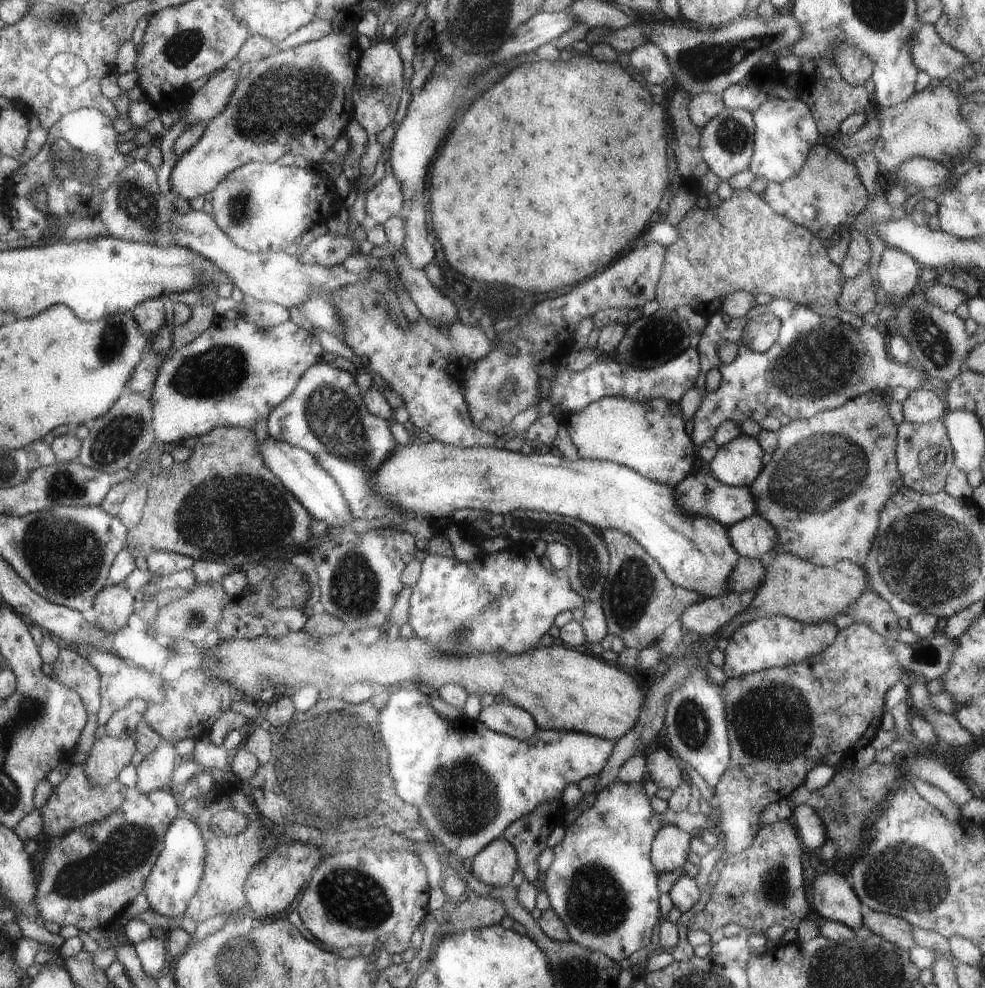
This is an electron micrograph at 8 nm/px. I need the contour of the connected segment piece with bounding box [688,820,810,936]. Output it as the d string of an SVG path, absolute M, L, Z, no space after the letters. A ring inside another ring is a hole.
M788 820L759 827L751 844L736 855L725 857L723 868L718 872L718 878L712 885L710 897L699 912L689 918L688 930L704 930L713 936L728 924L734 922L749 933L763 933L769 926L778 925L785 930L793 930L803 919L803 914L809 914L810 908L803 898L803 869L801 869L800 849L802 844L795 834L794 827Z

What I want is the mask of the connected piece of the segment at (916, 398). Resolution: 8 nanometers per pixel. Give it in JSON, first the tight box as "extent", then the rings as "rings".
{"extent":[900,385,946,423],"rings":[[[928,385],[910,390],[900,403],[902,420],[908,423],[942,418],[946,409],[940,393]]]}

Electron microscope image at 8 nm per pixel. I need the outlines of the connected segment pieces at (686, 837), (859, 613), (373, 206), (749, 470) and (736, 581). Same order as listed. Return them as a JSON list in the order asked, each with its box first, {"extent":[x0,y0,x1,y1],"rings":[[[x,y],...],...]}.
[{"extent":[650,826,692,873],"rings":[[[661,826],[650,844],[650,862],[658,873],[679,870],[686,861],[692,834],[676,826]]]},{"extent":[842,588,901,640],"rings":[[[867,588],[842,613],[843,623],[853,622],[869,626],[873,632],[889,640],[895,640],[901,630],[897,619],[898,616],[891,610],[889,603]]]},{"extent":[364,172,405,222],"rings":[[[391,172],[367,191],[364,202],[370,222],[387,222],[404,211],[405,200],[401,184],[398,184],[397,178]]]},{"extent":[709,433,762,487],"rings":[[[741,433],[718,446],[709,463],[710,475],[724,485],[748,487],[762,470],[761,456],[755,438]]]},{"extent":[727,556,765,592],"rings":[[[739,556],[737,564],[727,576],[727,591],[741,592],[759,588],[765,574],[762,562],[761,558],[751,559]]]}]

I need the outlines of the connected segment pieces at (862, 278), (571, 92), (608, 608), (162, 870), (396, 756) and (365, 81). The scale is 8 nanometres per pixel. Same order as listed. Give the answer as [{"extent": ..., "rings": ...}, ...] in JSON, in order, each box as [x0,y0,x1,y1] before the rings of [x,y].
[{"extent":[837,271,877,317],"rings":[[[863,271],[844,279],[837,297],[837,306],[839,310],[861,317],[877,307],[874,294],[871,276],[867,271]]]},{"extent":[431,56,665,292],"rings":[[[575,56],[569,58],[569,62],[535,60],[513,68],[501,80],[491,84],[479,98],[471,102],[471,108],[457,120],[455,130],[443,144],[443,154],[439,154],[439,162],[435,162],[435,170],[431,170],[431,222],[437,238],[443,244],[447,260],[461,274],[473,280],[509,284],[525,292],[551,292],[585,280],[587,276],[605,268],[613,258],[617,258],[617,254],[645,230],[647,220],[651,218],[663,196],[665,184],[665,114],[661,106],[651,102],[651,96],[647,110],[647,90],[631,80],[617,64],[597,64],[589,56]]]},{"extent":[599,530,698,649],"rings":[[[601,530],[601,540],[608,552],[608,571],[599,604],[607,632],[617,636],[626,648],[642,649],[653,644],[663,629],[697,600],[698,594],[673,586],[659,565],[629,534],[621,530]]]},{"extent":[144,816,207,921],"rings":[[[179,816],[167,830],[159,860],[155,862],[155,868],[144,886],[151,910],[166,915],[172,921],[186,914],[206,873],[206,856],[207,842],[203,838],[202,828],[195,822],[195,818],[192,820]]]},{"extent":[379,685,615,862],"rings":[[[414,685],[398,687],[387,700],[385,708],[379,712],[379,726],[382,732],[383,742],[387,744],[387,752],[391,754],[391,776],[395,778],[395,790],[399,792],[399,798],[402,798],[407,804],[413,804],[419,808],[419,812],[423,814],[423,823],[431,834],[431,839],[437,839],[442,842],[448,849],[448,853],[454,856],[460,862],[463,860],[471,860],[480,850],[483,850],[489,842],[494,841],[499,837],[505,826],[511,824],[513,820],[517,820],[519,816],[523,814],[529,814],[537,804],[541,802],[549,802],[553,798],[557,798],[559,794],[562,794],[563,789],[567,784],[578,784],[579,780],[587,778],[587,776],[593,776],[597,774],[607,758],[611,754],[615,740],[607,740],[605,738],[594,737],[588,734],[576,733],[576,732],[557,732],[557,730],[543,730],[536,728],[535,736],[528,738],[527,740],[519,740],[505,736],[504,734],[497,734],[497,732],[489,730],[483,723],[480,723],[478,719],[468,718],[463,715],[455,720],[447,720],[443,716],[439,716],[435,712],[435,708],[431,706],[431,700],[433,694],[430,691],[421,692],[417,690]]]},{"extent":[354,39,407,138],"rings":[[[393,39],[377,40],[364,51],[359,61],[358,77],[355,79],[354,96],[354,118],[365,128],[365,132],[371,138],[377,137],[383,130],[393,124],[397,116],[400,102],[407,98],[403,93],[405,78],[403,78],[403,60],[399,56],[397,46]]]}]

